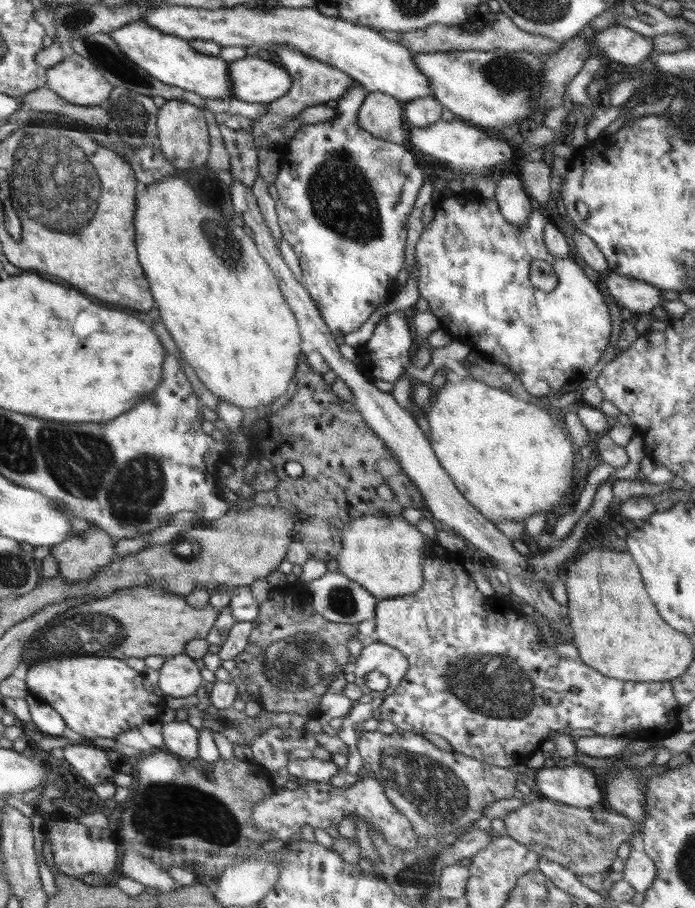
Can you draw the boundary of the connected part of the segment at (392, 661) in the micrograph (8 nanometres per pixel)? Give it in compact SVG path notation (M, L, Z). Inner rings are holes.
M375 641L363 647L360 656L357 656L353 672L356 677L355 683L362 688L362 692L366 696L385 698L394 694L408 667L408 659L398 649L392 648L383 642ZM372 670L378 670L378 672L388 677L390 684L387 689L372 691L364 687L363 678Z

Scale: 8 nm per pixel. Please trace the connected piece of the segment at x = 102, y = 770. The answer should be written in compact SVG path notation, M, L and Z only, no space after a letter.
M74 744L62 748L63 759L80 773L89 784L112 783L116 769L108 760L107 751L96 746Z

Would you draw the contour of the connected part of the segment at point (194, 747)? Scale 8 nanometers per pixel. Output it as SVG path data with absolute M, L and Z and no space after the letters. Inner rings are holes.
M187 720L162 723L162 749L185 760L196 760L199 758L199 731Z

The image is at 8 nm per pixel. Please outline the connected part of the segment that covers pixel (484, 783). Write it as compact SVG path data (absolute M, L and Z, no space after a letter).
M362 731L357 738L357 748L370 776L382 787L388 801L396 807L398 813L412 824L412 831L420 841L435 843L451 831L470 827L483 817L484 809L494 802L513 798L516 780L520 778L526 765L514 765L506 768L485 764L480 760L460 754L457 751L446 751L436 747L426 737L419 734L400 733L385 734L380 731Z

